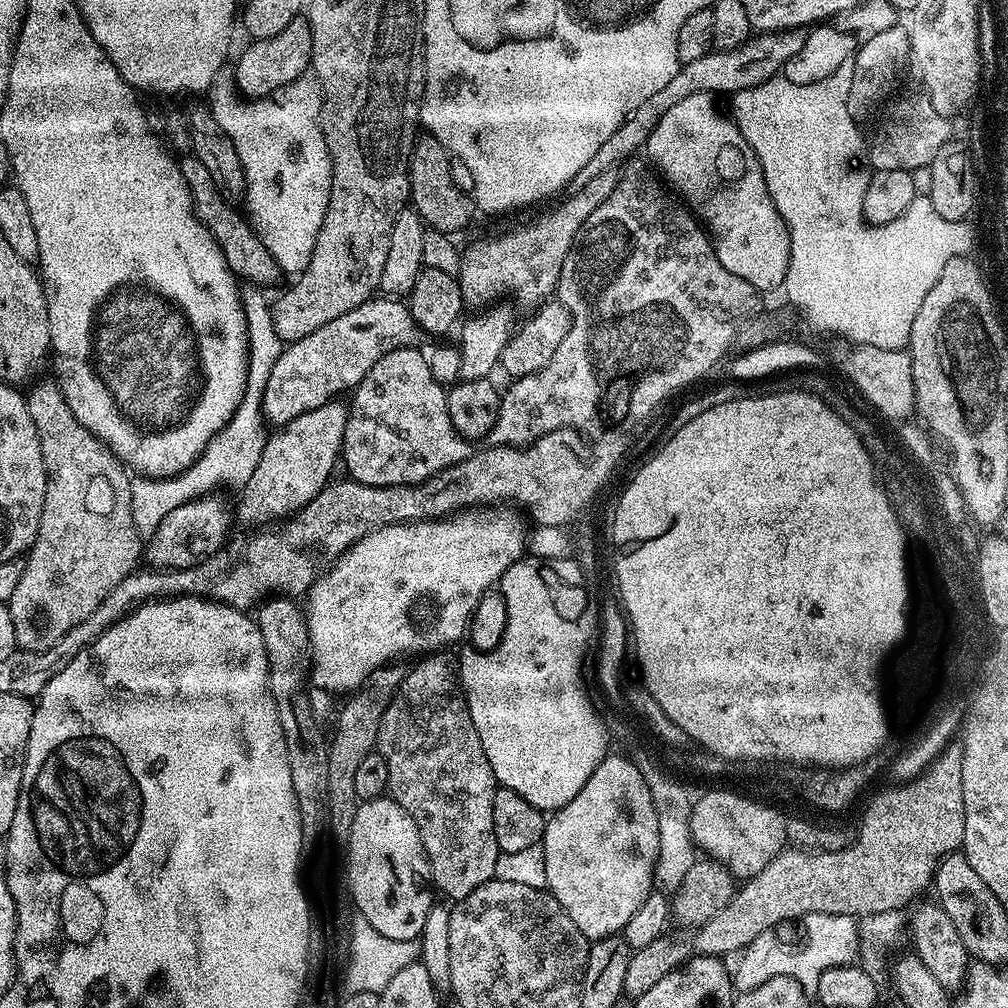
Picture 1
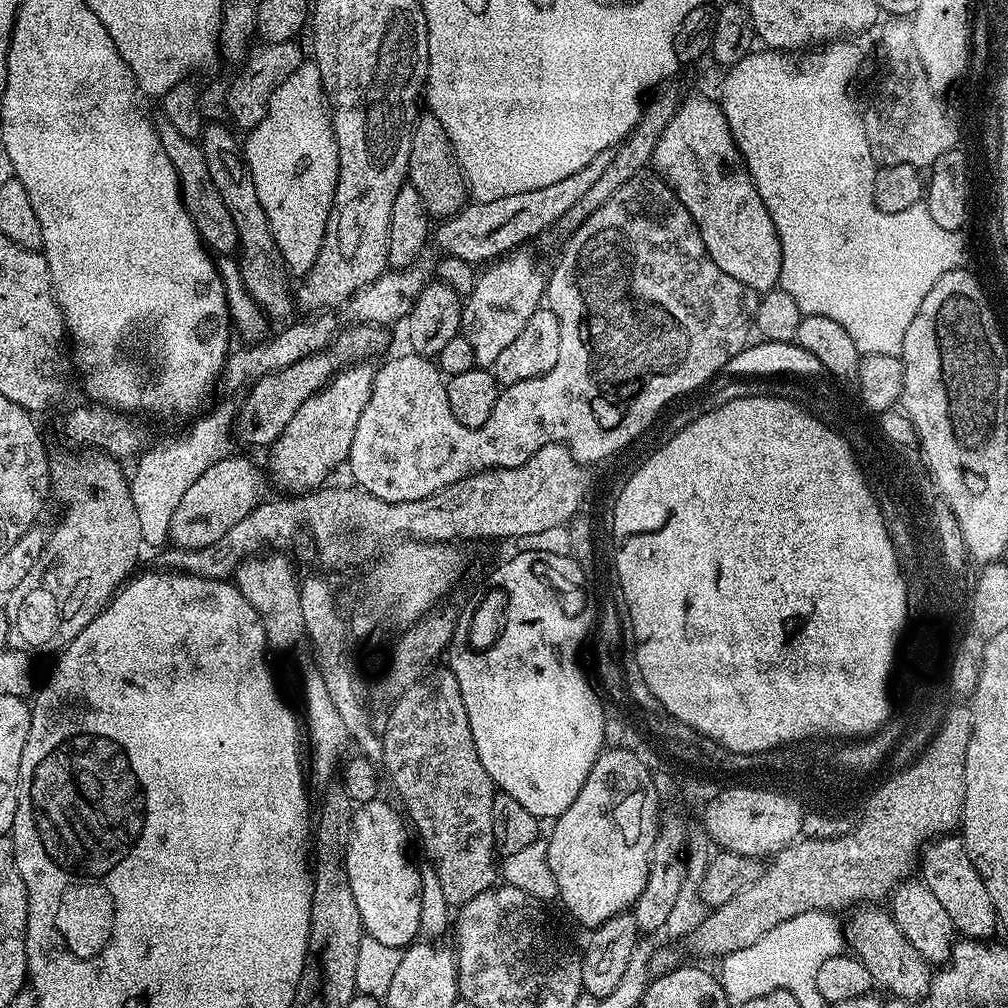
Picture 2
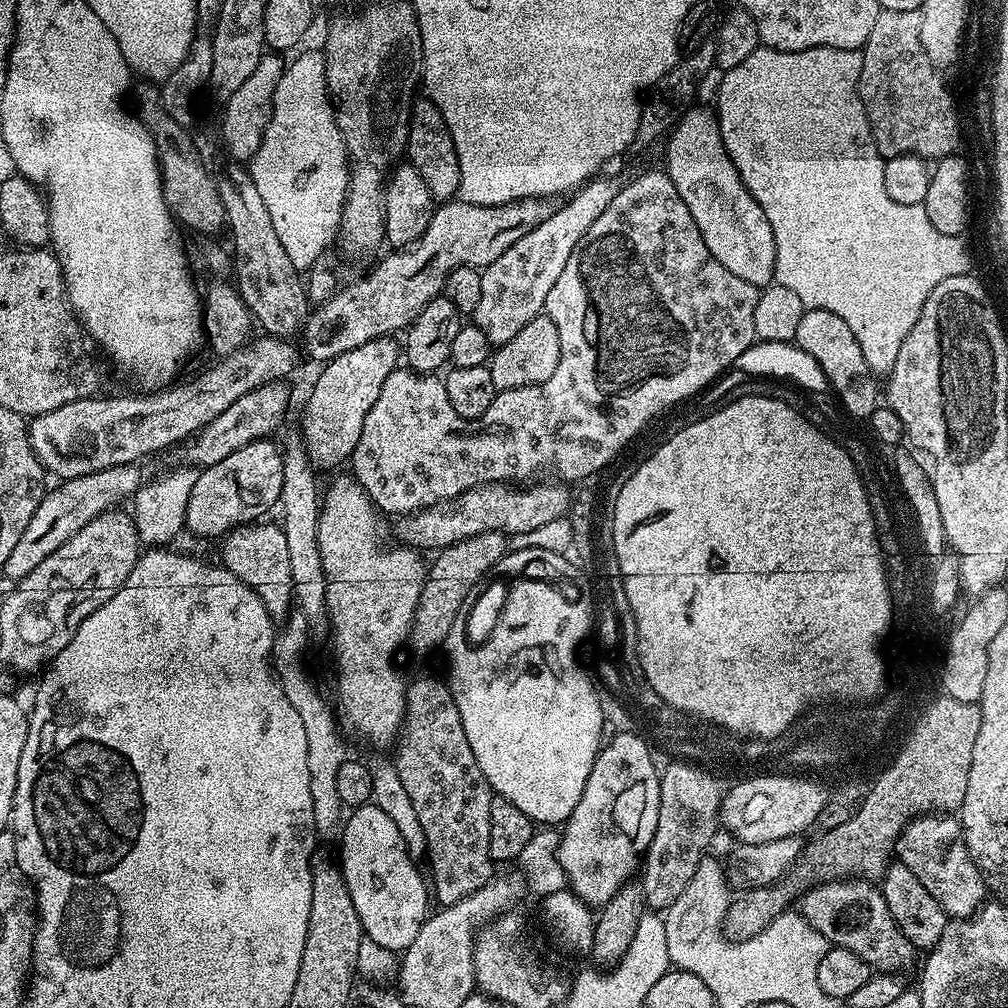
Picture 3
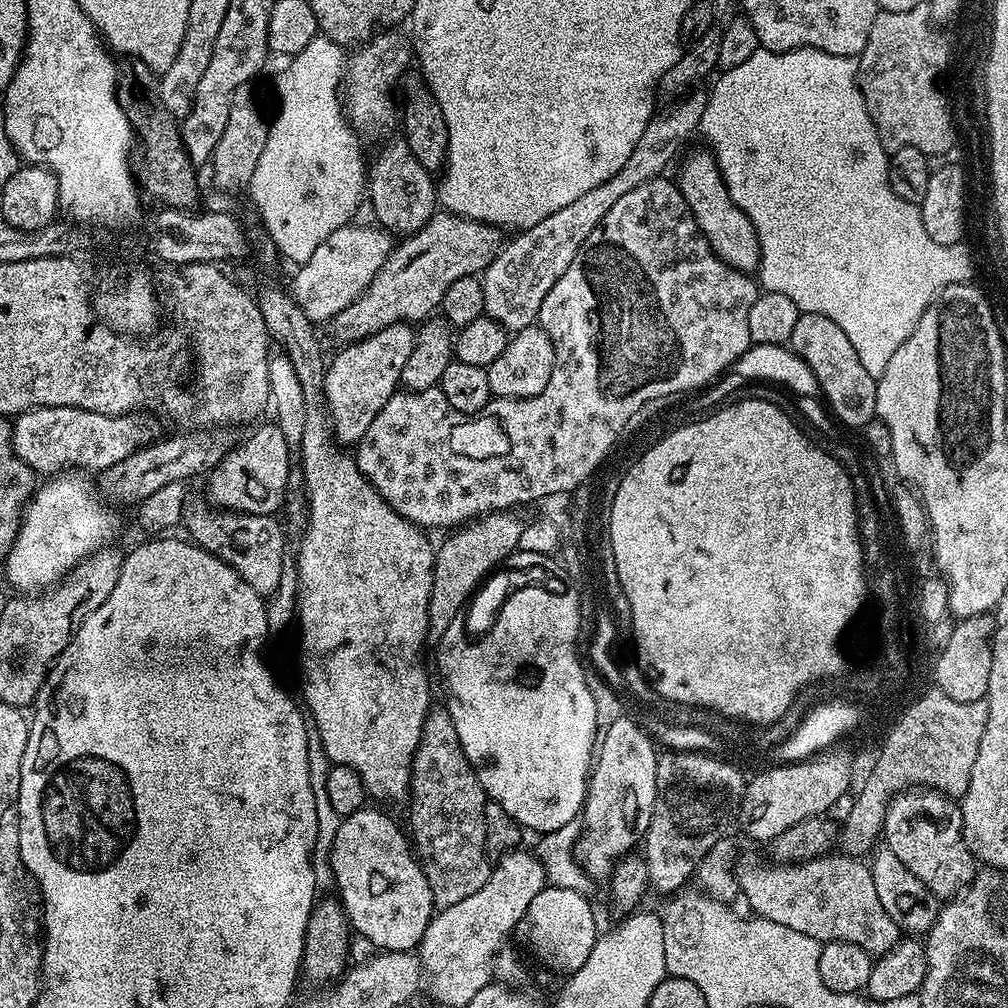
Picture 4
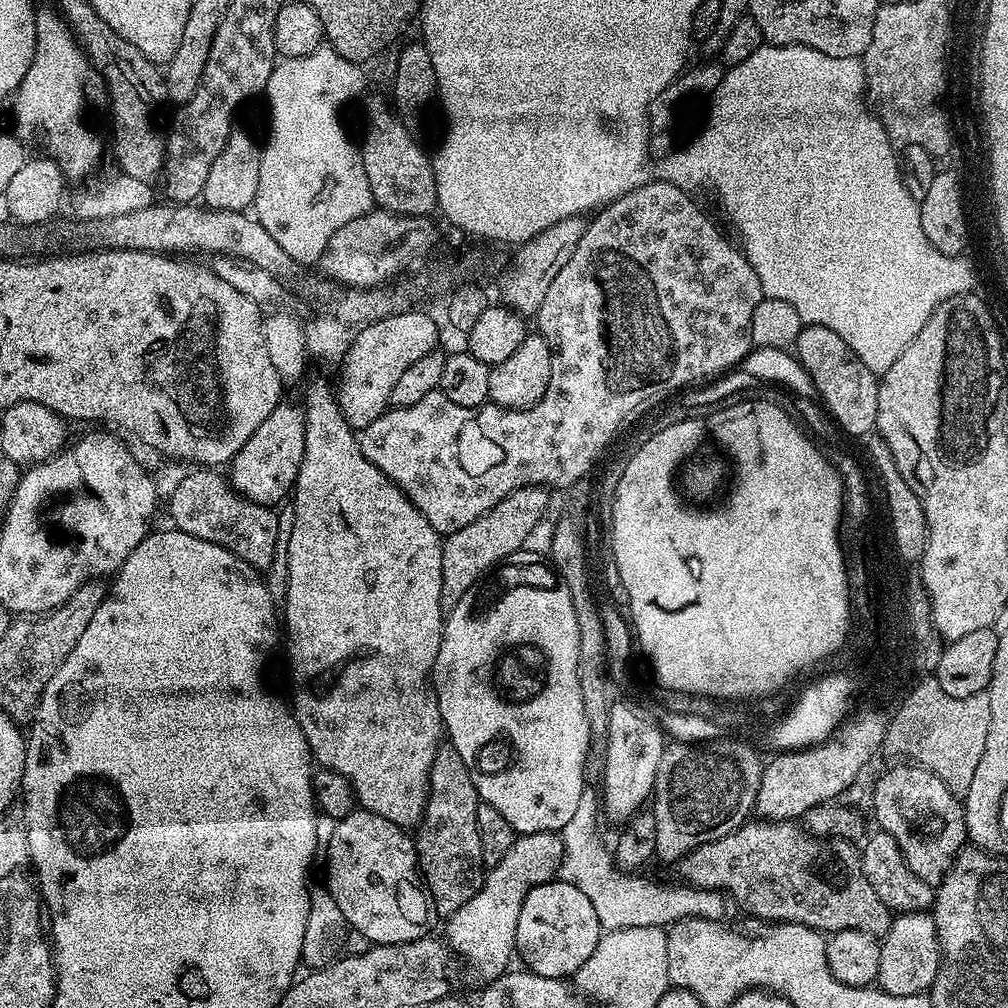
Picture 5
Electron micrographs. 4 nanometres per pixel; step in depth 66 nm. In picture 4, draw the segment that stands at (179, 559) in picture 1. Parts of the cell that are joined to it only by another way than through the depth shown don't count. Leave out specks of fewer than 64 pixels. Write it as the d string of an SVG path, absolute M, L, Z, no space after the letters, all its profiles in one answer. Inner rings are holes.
M275 422L256 428L240 445L229 447L228 452L206 477L207 499L226 512L245 512L270 516L285 507L289 495L288 479L294 467L294 452L288 448L282 430Z

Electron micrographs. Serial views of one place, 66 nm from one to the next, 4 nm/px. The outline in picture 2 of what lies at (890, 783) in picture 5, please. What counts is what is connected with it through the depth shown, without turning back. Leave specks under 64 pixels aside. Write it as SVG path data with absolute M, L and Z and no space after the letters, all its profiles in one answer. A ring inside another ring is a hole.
M959 835L938 836L925 844L918 872L930 894L934 894L934 898L938 898L938 903L946 910L946 914L950 914L952 927L961 937L969 940L988 940L991 932L997 931L996 907L974 862L970 862L963 839Z

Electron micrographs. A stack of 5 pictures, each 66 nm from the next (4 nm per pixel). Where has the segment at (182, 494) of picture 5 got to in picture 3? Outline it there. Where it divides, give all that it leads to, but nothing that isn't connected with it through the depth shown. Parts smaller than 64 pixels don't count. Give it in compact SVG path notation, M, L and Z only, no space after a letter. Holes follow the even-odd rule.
M253 522L233 528L223 537L224 545L220 548L219 559L223 567L228 568L242 582L246 582L246 586L250 586L254 594L258 594L262 606L266 606L272 617L284 618L294 604L289 547L286 546L286 534L279 523L264 523L268 522Z

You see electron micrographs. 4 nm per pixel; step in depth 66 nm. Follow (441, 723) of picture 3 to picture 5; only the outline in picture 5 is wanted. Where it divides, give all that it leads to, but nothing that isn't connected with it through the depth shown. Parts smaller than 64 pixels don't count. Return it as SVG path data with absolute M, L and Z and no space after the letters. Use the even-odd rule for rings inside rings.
M450 746L441 747L437 752L432 769L428 772L428 801L424 807L424 816L414 832L416 863L428 890L431 907L435 915L441 918L452 916L456 910L466 906L474 894L484 884L486 865L482 858L482 842L478 838L478 806L482 803L476 792L474 782L458 754Z

